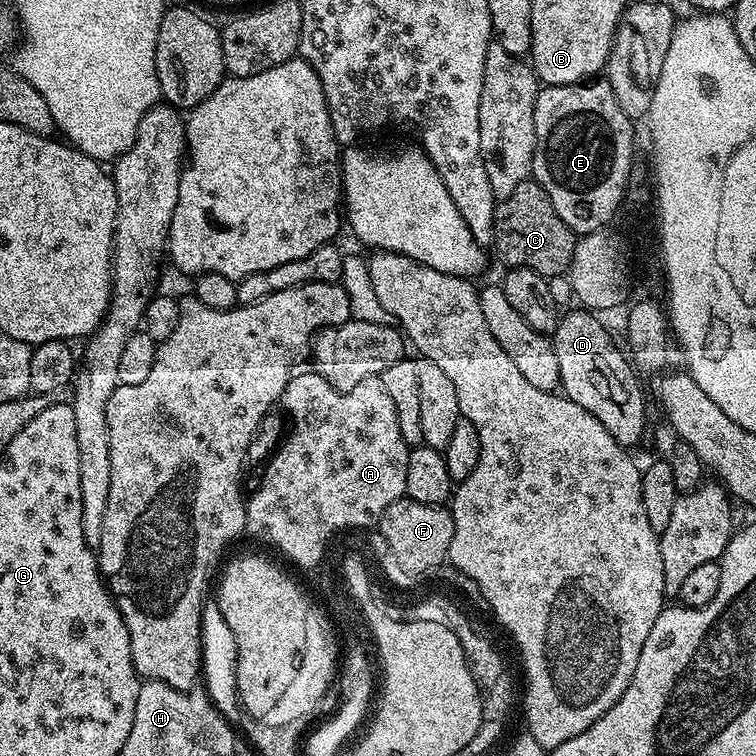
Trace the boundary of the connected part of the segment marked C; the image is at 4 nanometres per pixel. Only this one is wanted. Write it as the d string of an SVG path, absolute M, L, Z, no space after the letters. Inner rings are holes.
M534 178L524 180L507 198L497 203L490 248L491 251L496 251L497 258L508 268L529 268L549 278L563 277L571 266L577 239L577 233L573 232L570 226L566 226L562 218L558 218L558 210L554 210L554 202L550 202L546 190Z

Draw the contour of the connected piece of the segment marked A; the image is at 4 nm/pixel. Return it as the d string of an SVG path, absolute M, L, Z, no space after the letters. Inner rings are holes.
M314 370L299 372L297 371L289 379L282 397L282 408L285 408L292 415L292 433L289 434L288 441L273 454L272 461L265 466L264 477L261 478L260 485L256 488L256 493L247 497L247 531L271 537L271 540L275 540L275 542L280 544L280 547L284 548L285 552L291 552L292 557L302 562L302 565L309 567L313 561L316 561L316 557L322 557L326 553L328 539L335 532L340 532L343 528L368 528L371 524L373 527L386 510L386 506L405 499L406 462L408 461L410 445L404 441L402 433L398 431L398 414L394 414L394 406L390 403L390 398L386 395L386 390L383 388L379 376L371 376L364 379L363 382L358 382L358 386L354 386L354 390L339 392L334 386L330 386L330 382L326 382L326 378L322 378Z

